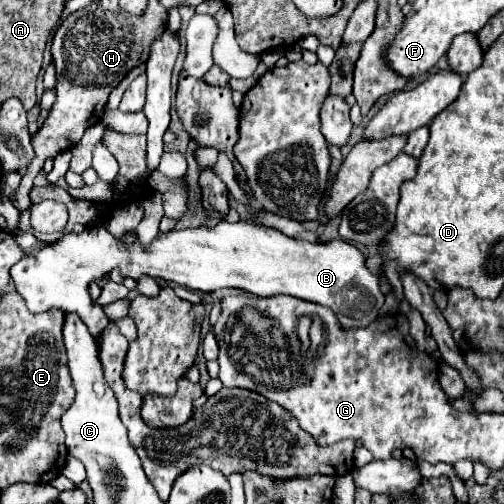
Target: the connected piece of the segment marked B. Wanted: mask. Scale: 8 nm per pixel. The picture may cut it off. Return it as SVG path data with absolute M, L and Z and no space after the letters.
M221 221L221 225L215 227L203 225L197 229L157 233L149 245L141 245L139 239L127 243L123 237L115 237L103 225L97 225L81 233L67 233L41 249L33 249L13 265L11 281L23 295L31 313L49 309L79 313L91 335L97 337L109 321L105 319L104 308L95 305L87 295L87 287L107 277L113 269L119 269L121 277L131 277L135 281L141 275L149 275L153 279L175 281L193 291L235 287L255 297L291 295L331 309L343 327L367 327L375 321L385 301L379 291L379 277L367 269L363 253L357 247L343 239L309 243L253 221Z

